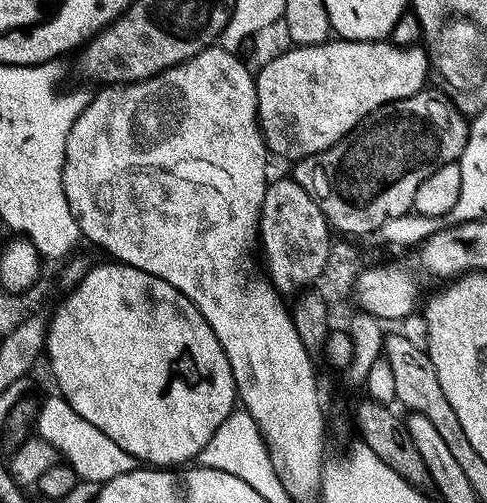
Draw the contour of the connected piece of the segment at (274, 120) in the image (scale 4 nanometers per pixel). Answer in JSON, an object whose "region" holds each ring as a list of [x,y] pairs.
{"region":[[[331,39],[325,41],[324,43],[320,43],[319,45],[294,45],[293,47],[289,48],[290,49],[284,50],[283,53],[279,55],[279,57],[272,58],[271,61],[263,67],[262,70],[257,70],[256,73],[256,84],[258,86],[258,123],[262,126],[262,137],[266,141],[267,150],[269,150],[269,152],[273,154],[273,156],[275,153],[275,155],[278,157],[290,157],[289,159],[301,159],[303,157],[311,157],[312,155],[316,155],[317,153],[323,153],[325,149],[330,149],[340,139],[344,139],[347,135],[354,132],[354,130],[357,129],[358,124],[361,123],[362,118],[367,117],[369,113],[374,113],[379,109],[380,106],[387,105],[388,103],[392,103],[393,101],[399,101],[400,99],[404,99],[405,97],[411,97],[412,95],[423,92],[425,85],[422,84],[425,83],[426,73],[428,77],[428,70],[431,68],[430,58],[425,48],[419,47],[418,45],[396,45],[393,41],[389,39],[383,39],[381,41],[343,41],[341,39]]]}

